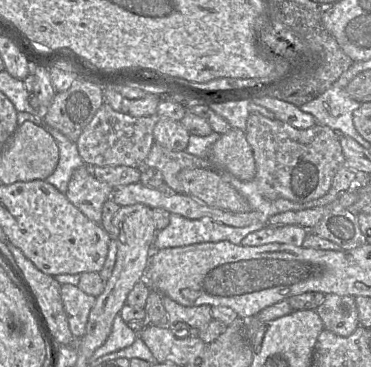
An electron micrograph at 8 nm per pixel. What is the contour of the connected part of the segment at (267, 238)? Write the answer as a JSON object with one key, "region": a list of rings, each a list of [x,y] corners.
{"region":[[[300,225],[269,226],[247,234],[241,245],[259,246],[268,243],[285,243],[302,246],[308,230]]]}

